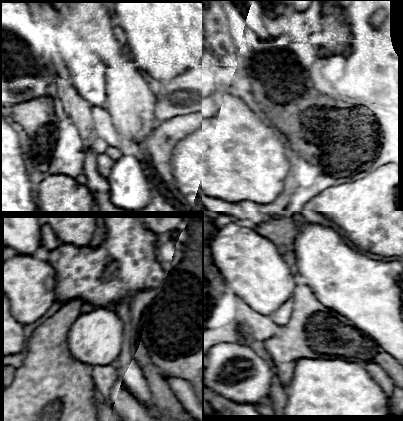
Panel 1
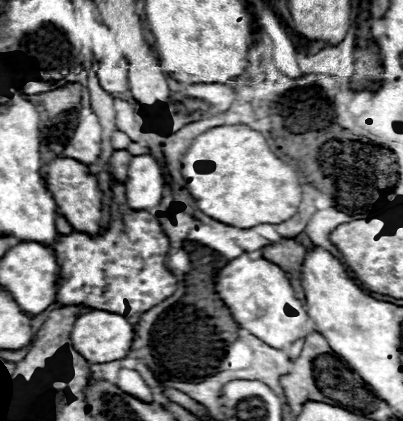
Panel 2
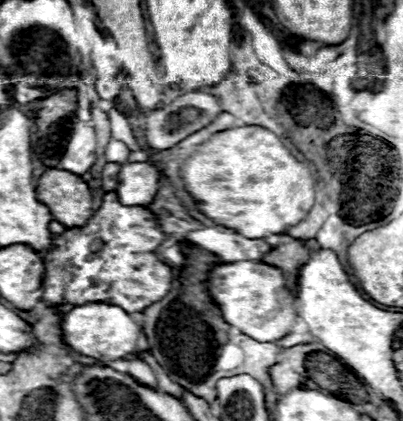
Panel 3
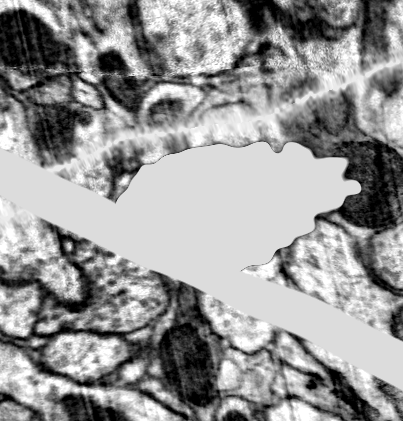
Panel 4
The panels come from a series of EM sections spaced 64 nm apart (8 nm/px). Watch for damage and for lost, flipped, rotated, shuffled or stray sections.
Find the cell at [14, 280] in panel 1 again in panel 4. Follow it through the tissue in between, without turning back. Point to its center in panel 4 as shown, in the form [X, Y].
[15, 309]

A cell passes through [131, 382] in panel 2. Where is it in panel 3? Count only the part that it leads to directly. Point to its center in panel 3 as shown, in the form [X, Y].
[143, 373]

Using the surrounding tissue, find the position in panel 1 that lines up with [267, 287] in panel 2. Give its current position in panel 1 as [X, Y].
[253, 253]

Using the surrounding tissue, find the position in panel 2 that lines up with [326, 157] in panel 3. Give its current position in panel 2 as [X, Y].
[316, 161]

